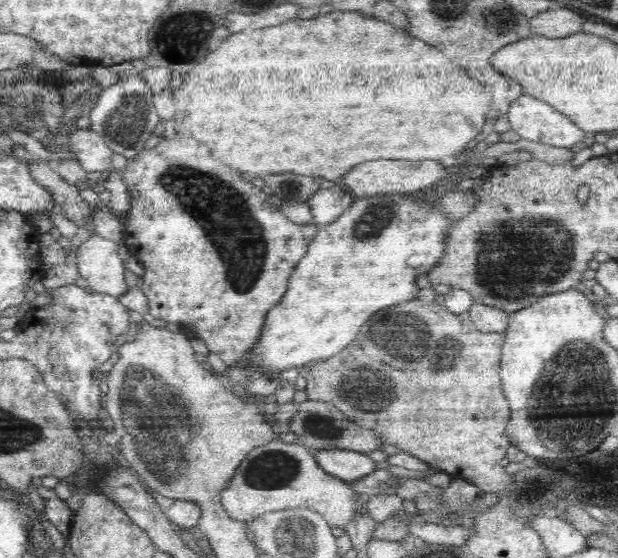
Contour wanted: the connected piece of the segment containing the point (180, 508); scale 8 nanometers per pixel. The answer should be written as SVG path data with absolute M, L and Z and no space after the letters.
M151 489L147 490L149 494L153 495L157 505L162 509L169 521L180 525L184 529L198 525L198 521L201 519L201 506L199 504L183 499L162 497Z

